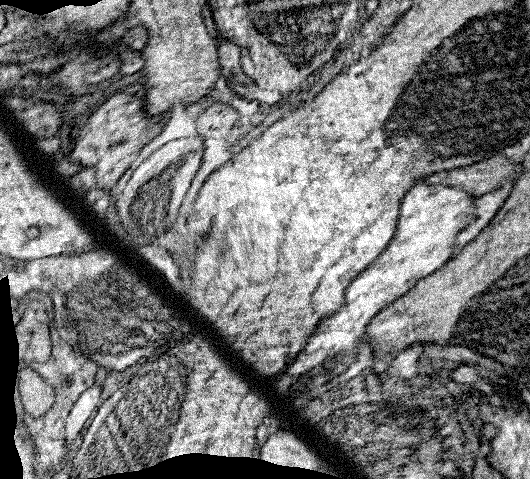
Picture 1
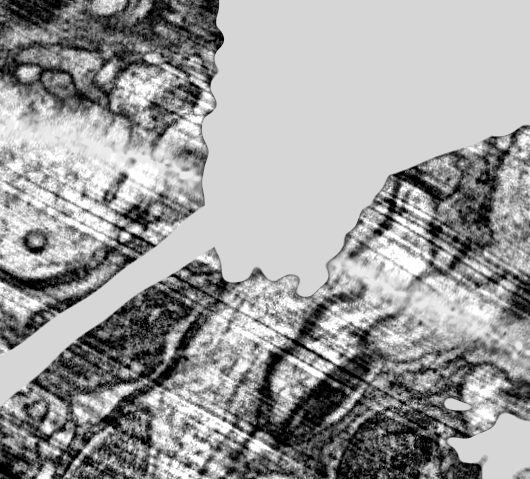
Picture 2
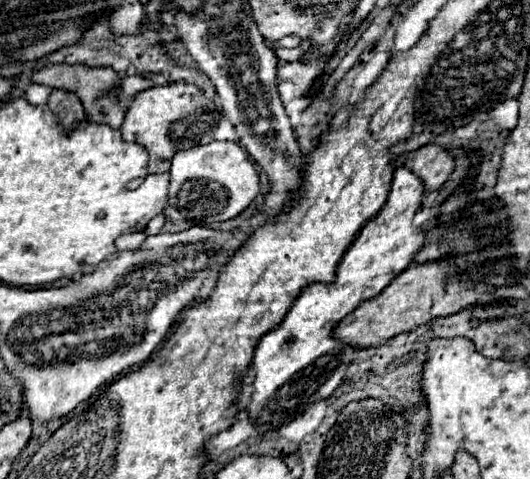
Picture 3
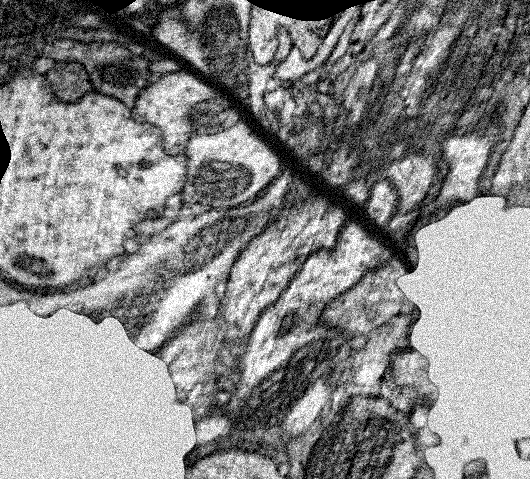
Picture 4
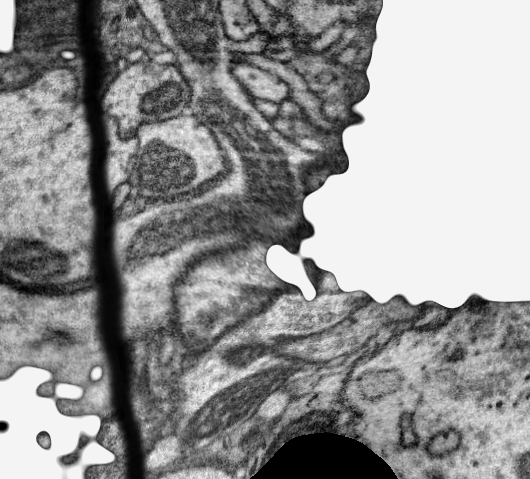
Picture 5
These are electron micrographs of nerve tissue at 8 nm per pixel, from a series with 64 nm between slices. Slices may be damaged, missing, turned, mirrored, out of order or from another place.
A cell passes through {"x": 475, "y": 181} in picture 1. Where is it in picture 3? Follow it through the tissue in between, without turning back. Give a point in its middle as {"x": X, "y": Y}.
{"x": 430, "y": 163}

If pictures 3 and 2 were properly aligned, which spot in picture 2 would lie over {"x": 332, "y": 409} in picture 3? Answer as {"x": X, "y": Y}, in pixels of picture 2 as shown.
{"x": 347, "y": 430}

